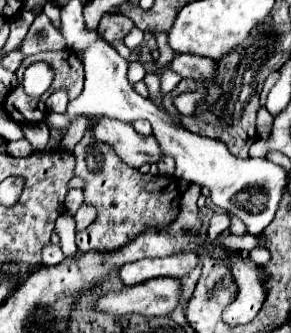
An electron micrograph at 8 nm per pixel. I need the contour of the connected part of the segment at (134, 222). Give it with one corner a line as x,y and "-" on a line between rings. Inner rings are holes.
86,115
86,119
88,119
88,129
80,139
80,143
74,147
76,177
84,181
84,189
82,189
84,201
98,209
98,219
84,231
76,233
76,245
80,253
84,251
110,253
122,249
138,233
150,227
156,227
158,231
166,229
180,211
180,193
176,179
162,175
154,177
150,173
142,175
138,169
120,161
120,157
112,151
112,147
96,141
96,137
92,135
96,117

